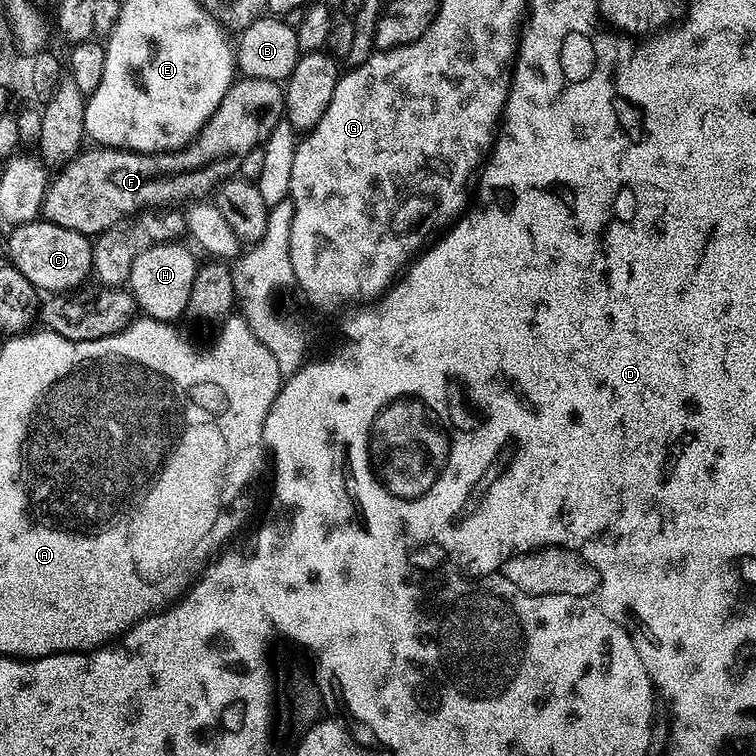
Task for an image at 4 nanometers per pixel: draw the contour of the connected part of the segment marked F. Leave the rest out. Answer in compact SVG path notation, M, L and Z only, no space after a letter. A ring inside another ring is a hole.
M262 78L237 79L226 90L222 102L218 102L218 110L210 114L200 133L186 148L174 152L154 153L131 152L125 148L103 146L89 147L89 152L88 149L81 150L69 164L65 164L51 177L40 207L43 219L55 226L80 231L86 237L96 238L108 228L119 225L125 218L145 209L171 209L173 206L203 201L211 197L214 190L229 179L228 164L235 165L246 154L250 154L250 150L261 147L274 130L274 126L282 123L283 116L284 89L277 81Z

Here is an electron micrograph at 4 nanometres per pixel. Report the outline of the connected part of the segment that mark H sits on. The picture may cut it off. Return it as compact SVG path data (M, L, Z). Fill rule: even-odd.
M180 242L155 243L132 262L126 284L134 304L147 319L171 323L185 315L198 262L184 246Z

